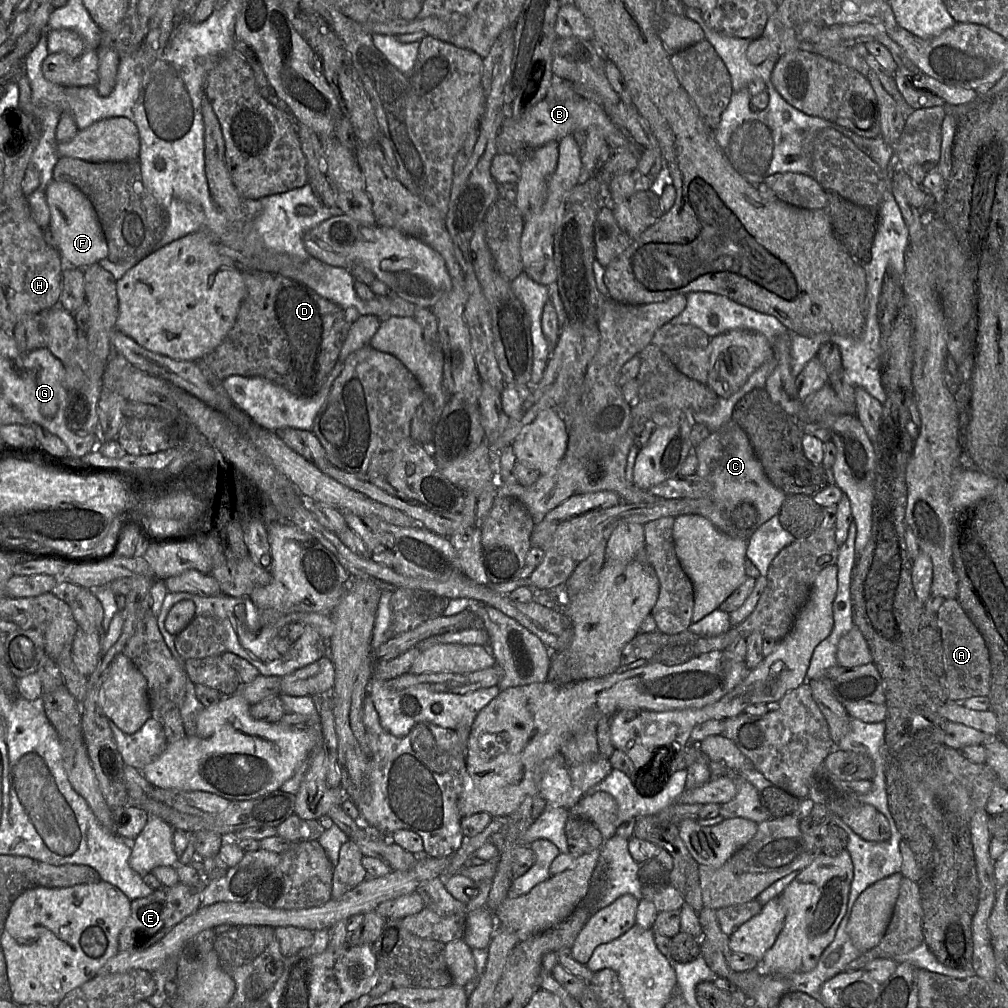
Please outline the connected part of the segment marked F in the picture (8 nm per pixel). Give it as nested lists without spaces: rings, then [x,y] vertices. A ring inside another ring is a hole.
[[[52,180],[45,191],[50,212],[49,228],[63,261],[72,267],[84,269],[106,258],[107,242],[89,199],[73,184]]]

